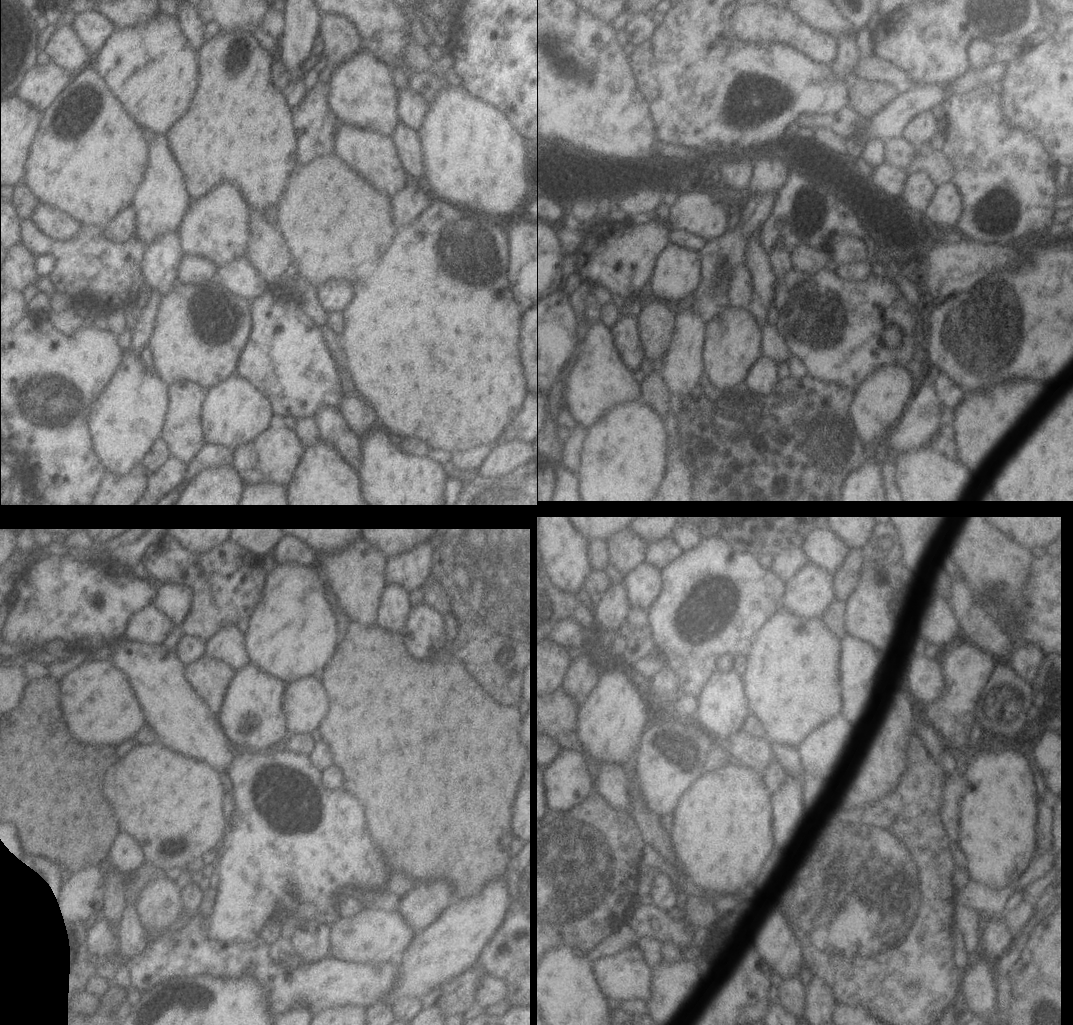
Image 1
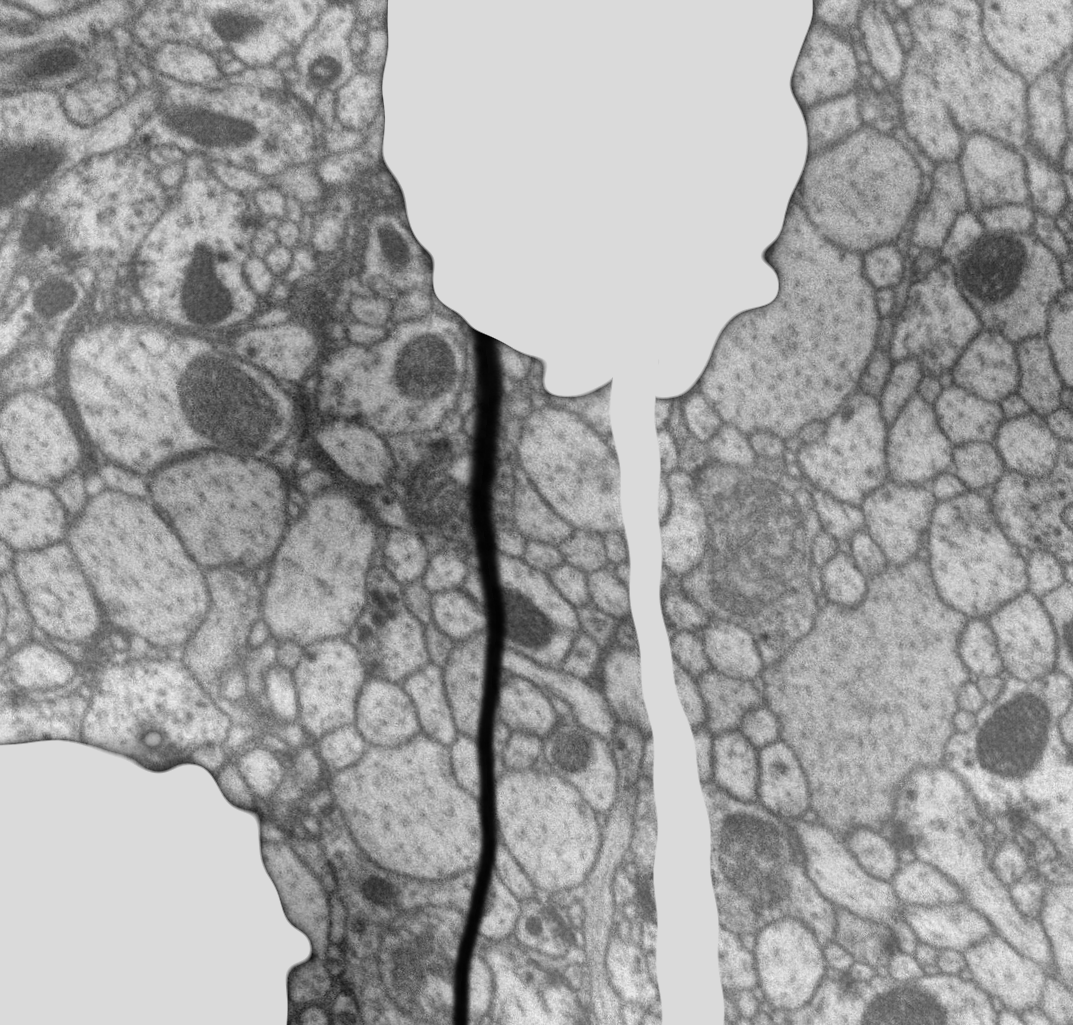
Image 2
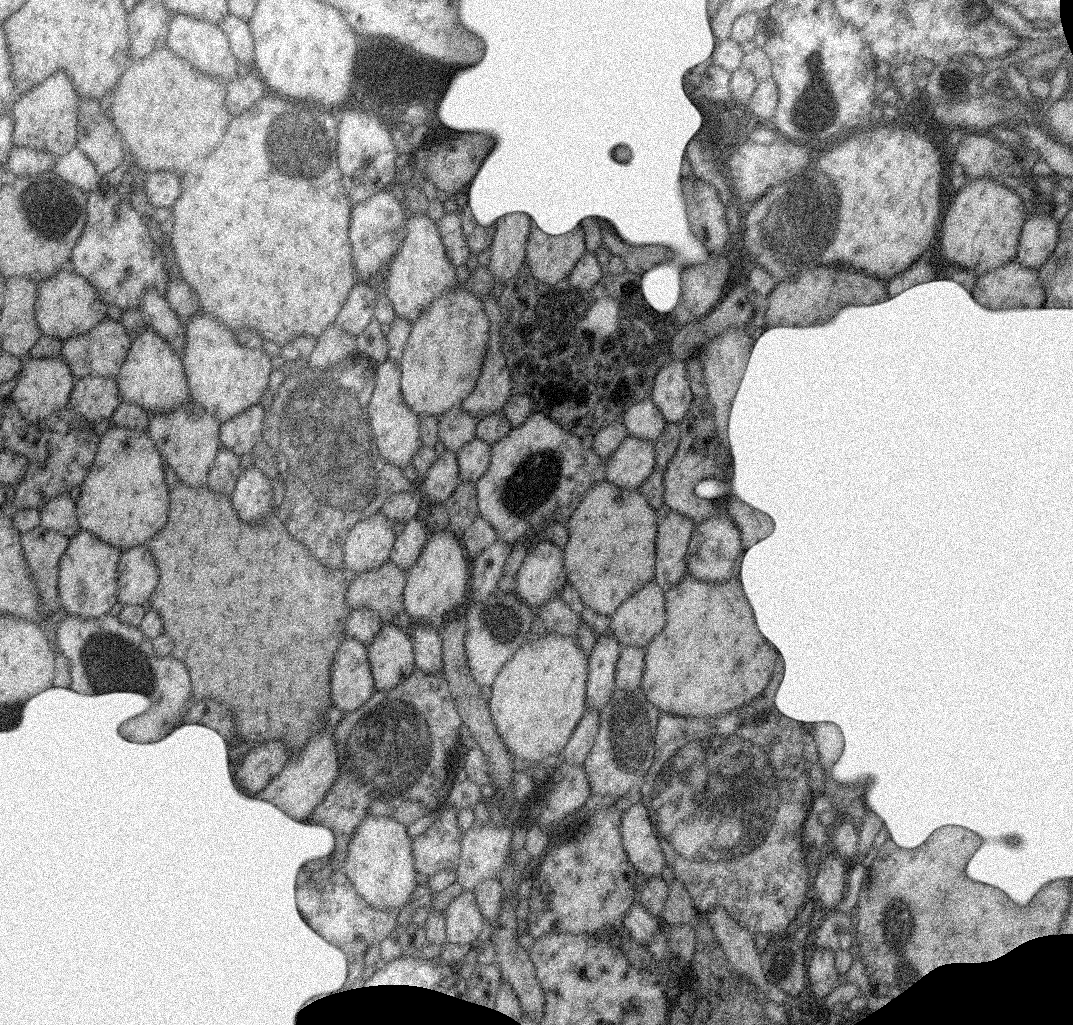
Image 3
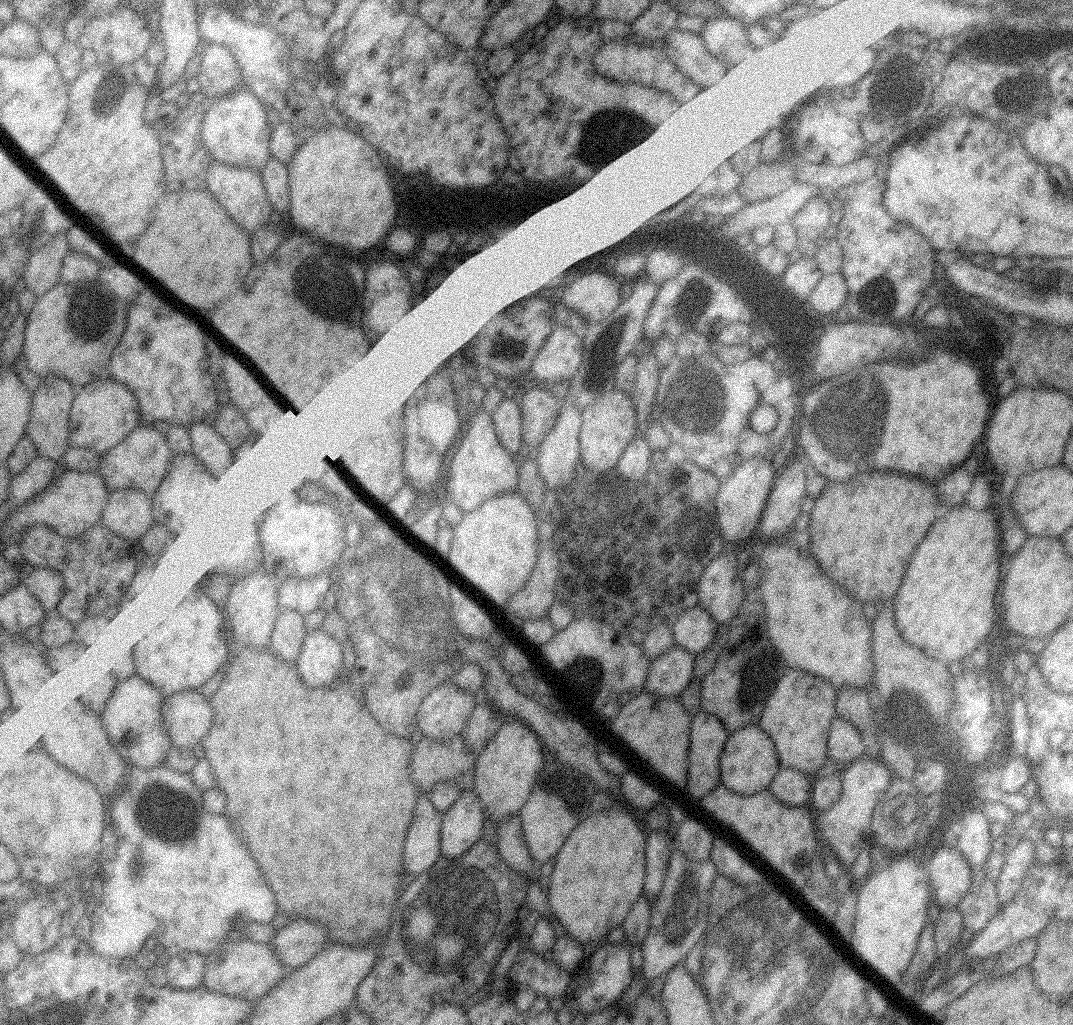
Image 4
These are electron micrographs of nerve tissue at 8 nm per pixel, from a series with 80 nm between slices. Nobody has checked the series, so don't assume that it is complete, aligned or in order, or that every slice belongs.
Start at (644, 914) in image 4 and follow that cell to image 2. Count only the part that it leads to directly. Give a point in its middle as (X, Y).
(512, 874)

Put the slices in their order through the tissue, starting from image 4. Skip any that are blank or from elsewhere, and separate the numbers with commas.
4, 1, 3, 2

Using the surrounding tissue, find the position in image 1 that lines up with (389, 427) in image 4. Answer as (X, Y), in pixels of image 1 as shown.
(509, 352)

